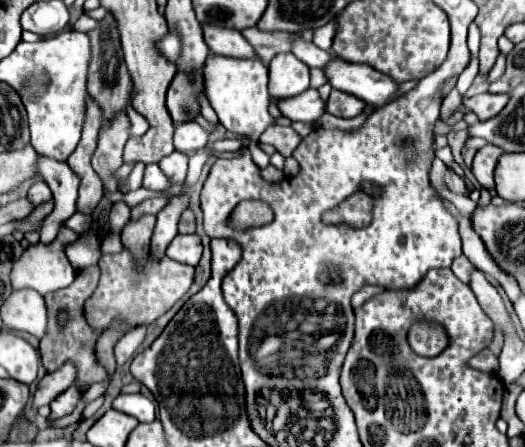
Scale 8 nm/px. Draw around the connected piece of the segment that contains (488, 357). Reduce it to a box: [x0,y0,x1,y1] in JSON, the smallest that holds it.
[469,349,499,375]

